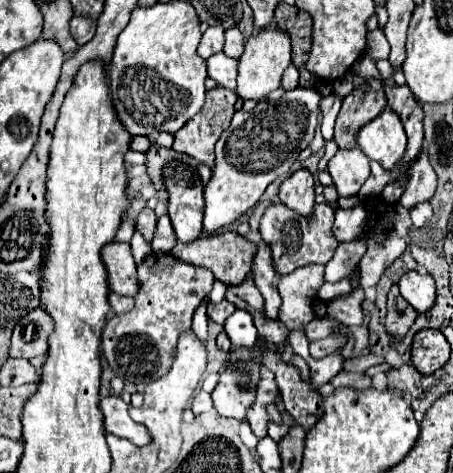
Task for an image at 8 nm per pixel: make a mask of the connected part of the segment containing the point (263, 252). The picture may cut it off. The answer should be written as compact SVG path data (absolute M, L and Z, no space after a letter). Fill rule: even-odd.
M264 241L258 243L258 251L254 255L252 277L254 277L256 287L260 289L260 293L266 299L266 303L264 303L266 317L276 319L278 317L278 307L280 307L280 293L276 289L278 275L276 275L274 267L272 267L272 251Z

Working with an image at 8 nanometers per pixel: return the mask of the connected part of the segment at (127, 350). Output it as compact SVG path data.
M152 253L138 265L140 291L128 313L108 317L102 329L102 353L112 371L130 383L152 383L168 373L180 333L192 329L192 315L212 291L214 275L206 267L192 267L168 253Z

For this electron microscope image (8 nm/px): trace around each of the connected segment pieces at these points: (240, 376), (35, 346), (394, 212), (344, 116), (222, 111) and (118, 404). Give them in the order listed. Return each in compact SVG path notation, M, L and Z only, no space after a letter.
M232 349L230 363L212 391L214 407L224 417L242 421L246 419L246 409L254 403L262 365L250 355L252 349Z
M36 307L20 323L12 333L10 357L32 359L48 353L48 335L52 333L52 317L42 307Z
M372 197L364 201L364 209L368 213L366 221L364 221L364 233L360 233L356 239L362 239L366 243L366 253L358 263L360 269L360 287L374 287L380 279L380 275L384 273L384 269L398 257L404 253L408 241L408 229L412 225L410 221L410 211L400 207L400 203L386 203L382 197Z
M380 79L362 81L348 97L342 101L342 109L336 119L334 139L340 149L356 145L356 133L362 125L374 119L386 107L384 83Z
M226 87L210 89L208 95L206 95L204 107L188 123L184 123L184 127L180 127L180 131L176 131L176 135L174 135L174 149L192 155L200 163L206 163L208 167L214 167L214 145L216 145L220 133L232 121L236 99L238 99L238 95L234 91L230 91L230 89L226 89Z
M108 395L100 399L100 411L104 415L104 429L116 437L128 439L136 447L144 447L152 441L148 429L138 425L128 415L128 405L118 395Z

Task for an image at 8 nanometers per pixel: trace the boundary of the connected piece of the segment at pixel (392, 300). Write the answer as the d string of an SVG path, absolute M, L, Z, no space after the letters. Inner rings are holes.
M392 285L388 293L388 315L386 315L386 331L394 339L402 339L410 325L414 323L418 311L400 295L398 285Z

